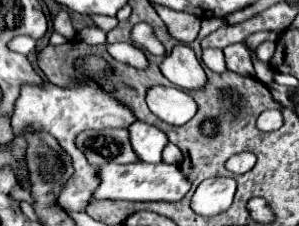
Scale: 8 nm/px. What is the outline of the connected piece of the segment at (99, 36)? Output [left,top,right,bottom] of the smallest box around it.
[78,25,106,43]

